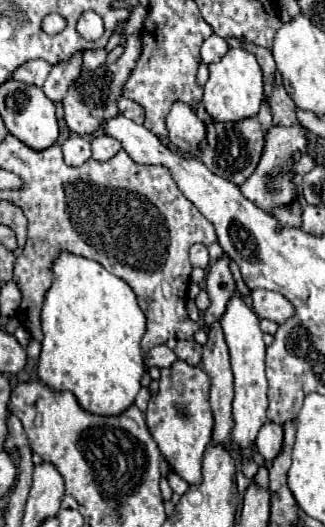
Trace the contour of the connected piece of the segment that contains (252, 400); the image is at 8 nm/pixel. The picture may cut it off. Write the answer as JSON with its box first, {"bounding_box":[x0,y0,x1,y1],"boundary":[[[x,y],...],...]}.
{"bounding_box":[221,295,267,461],"boundary":[[[233,295],[227,303],[227,311],[221,317],[221,327],[225,333],[225,341],[231,355],[231,369],[235,377],[235,399],[233,399],[233,441],[243,451],[243,461],[249,459],[249,447],[255,443],[257,431],[267,423],[267,377],[265,377],[265,343],[263,331],[259,329],[257,315],[245,305],[239,295]]]}

